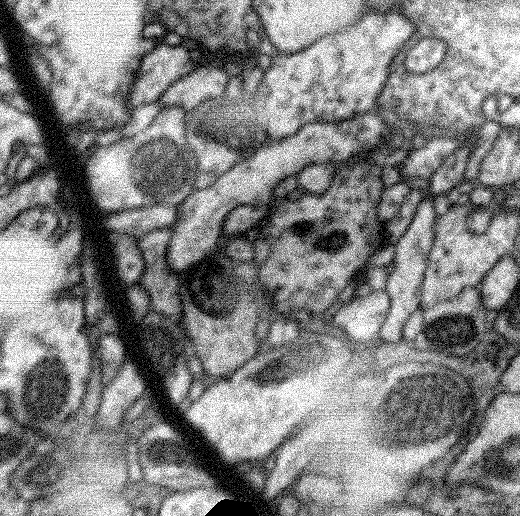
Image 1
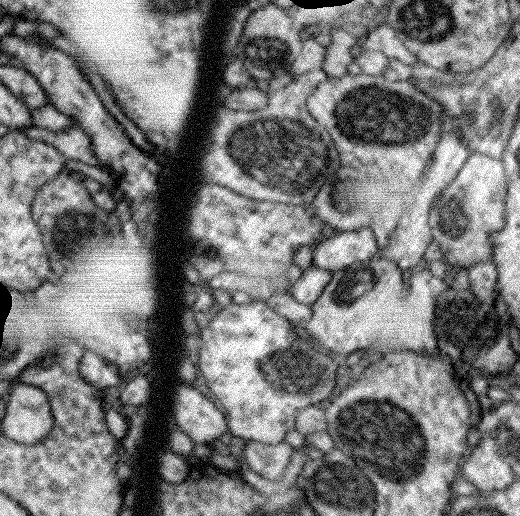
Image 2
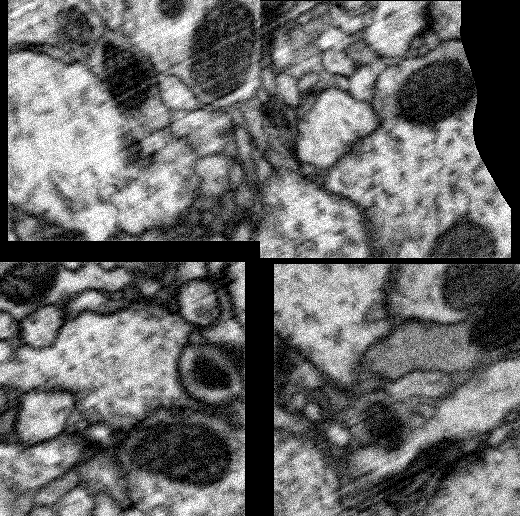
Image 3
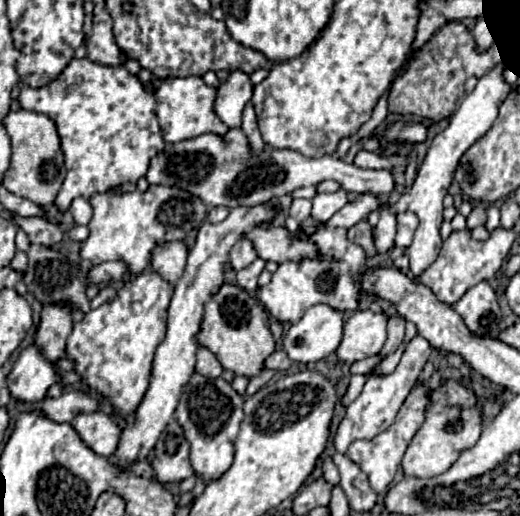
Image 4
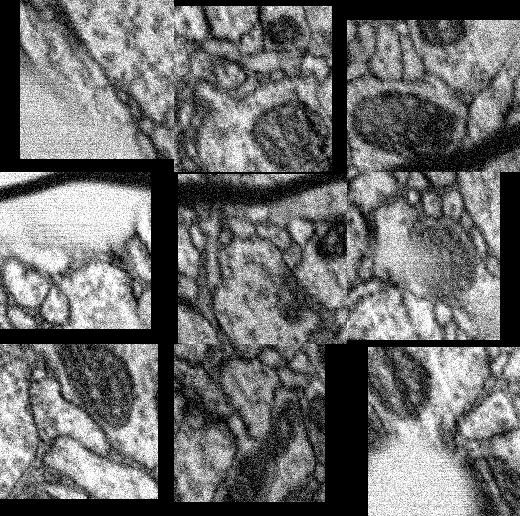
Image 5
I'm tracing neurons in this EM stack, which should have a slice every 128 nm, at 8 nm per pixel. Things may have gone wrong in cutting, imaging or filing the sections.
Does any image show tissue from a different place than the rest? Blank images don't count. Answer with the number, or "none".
3

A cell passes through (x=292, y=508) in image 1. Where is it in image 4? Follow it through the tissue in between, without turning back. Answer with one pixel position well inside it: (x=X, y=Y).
(x=360, y=498)

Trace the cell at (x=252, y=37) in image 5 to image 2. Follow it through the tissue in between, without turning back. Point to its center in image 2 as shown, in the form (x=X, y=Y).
(x=236, y=75)

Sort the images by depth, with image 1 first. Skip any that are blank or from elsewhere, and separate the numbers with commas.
1, 4, 5, 2

